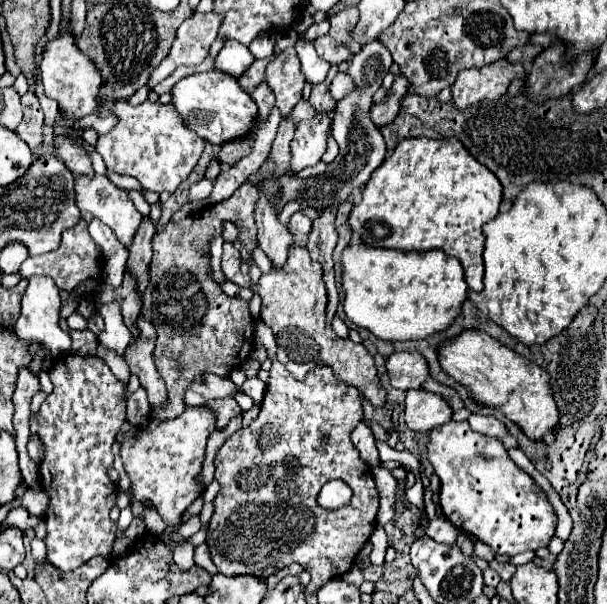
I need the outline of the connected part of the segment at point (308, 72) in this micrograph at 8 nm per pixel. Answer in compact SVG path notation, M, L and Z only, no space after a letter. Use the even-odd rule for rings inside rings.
M296 42L296 54L298 54L298 60L302 64L306 84L316 86L318 82L322 82L326 78L326 70L330 64L322 62L322 58L318 58L312 42Z

